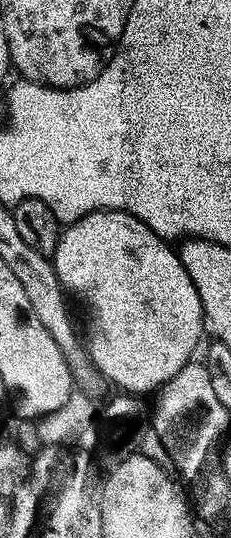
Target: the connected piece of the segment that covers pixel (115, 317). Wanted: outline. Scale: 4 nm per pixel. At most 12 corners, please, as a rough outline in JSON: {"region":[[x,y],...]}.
{"region":[[124,211],[51,256],[103,370],[159,391],[206,331],[179,254]]}

